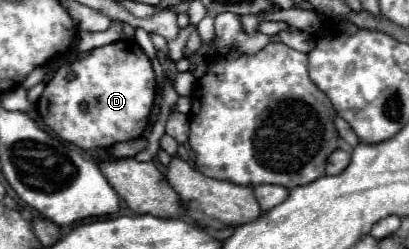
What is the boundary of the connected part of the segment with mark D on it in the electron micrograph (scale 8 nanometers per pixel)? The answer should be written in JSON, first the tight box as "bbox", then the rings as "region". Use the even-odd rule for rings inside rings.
{"bbox":[36,40,156,152],"region":[[[118,40],[60,66],[46,84],[36,106],[46,130],[80,150],[90,152],[140,138],[146,130],[154,96],[156,76],[150,58],[136,42]],[[68,72],[76,72],[78,78],[66,80]],[[84,103],[86,108],[82,108]]]}

